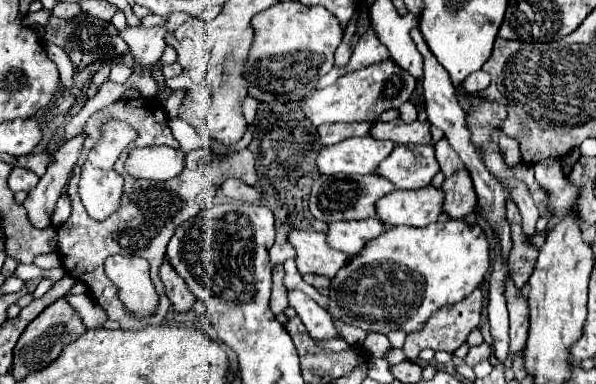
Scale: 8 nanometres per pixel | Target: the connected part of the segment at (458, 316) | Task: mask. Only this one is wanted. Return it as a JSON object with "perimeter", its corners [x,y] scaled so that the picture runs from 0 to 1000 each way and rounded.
{"perimeter":[[[799,750],[785,776],[779,776],[775,786],[762,792],[762,797],[745,797],[742,807],[728,813],[721,839],[711,849],[711,859],[685,870],[681,891],[678,891],[678,922],[685,938],[698,938],[705,911],[711,906],[725,906],[725,911],[745,911],[745,917],[762,917],[765,906],[772,906],[785,870],[805,844],[805,792],[809,792],[809,760],[805,750]]]}

